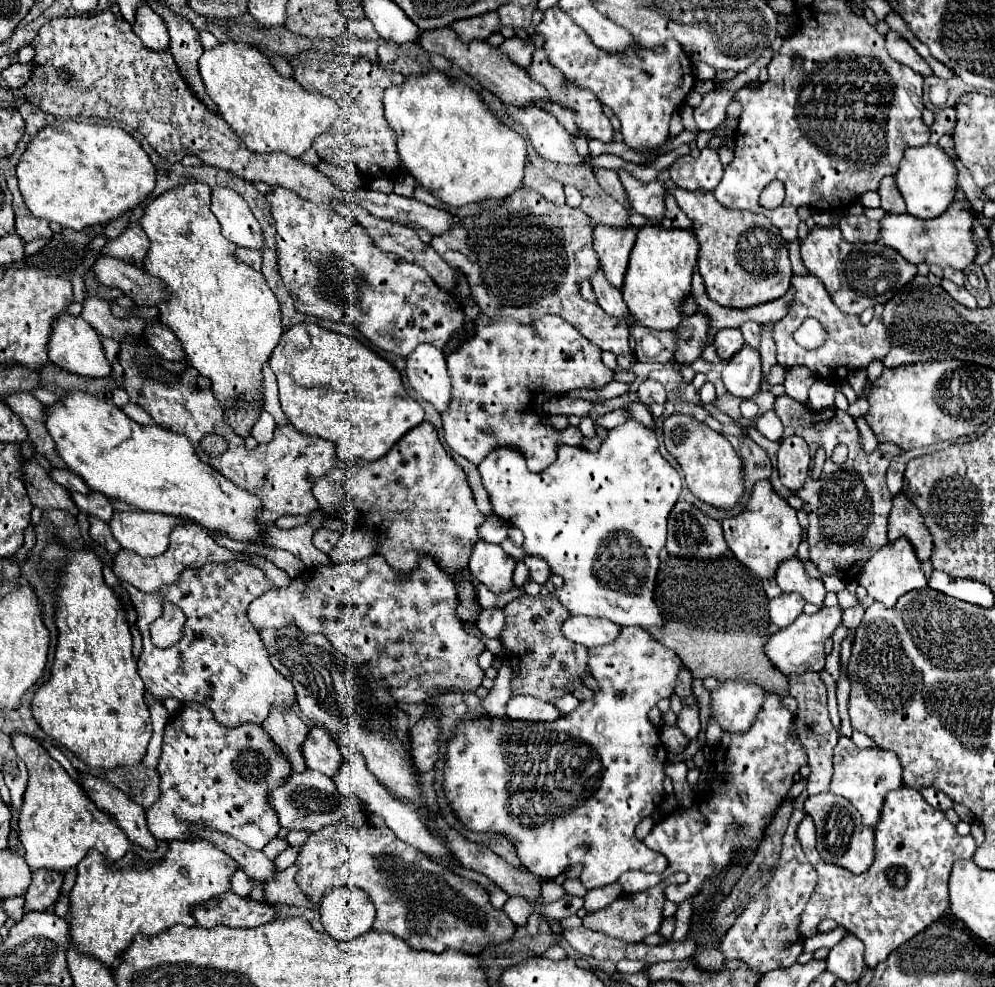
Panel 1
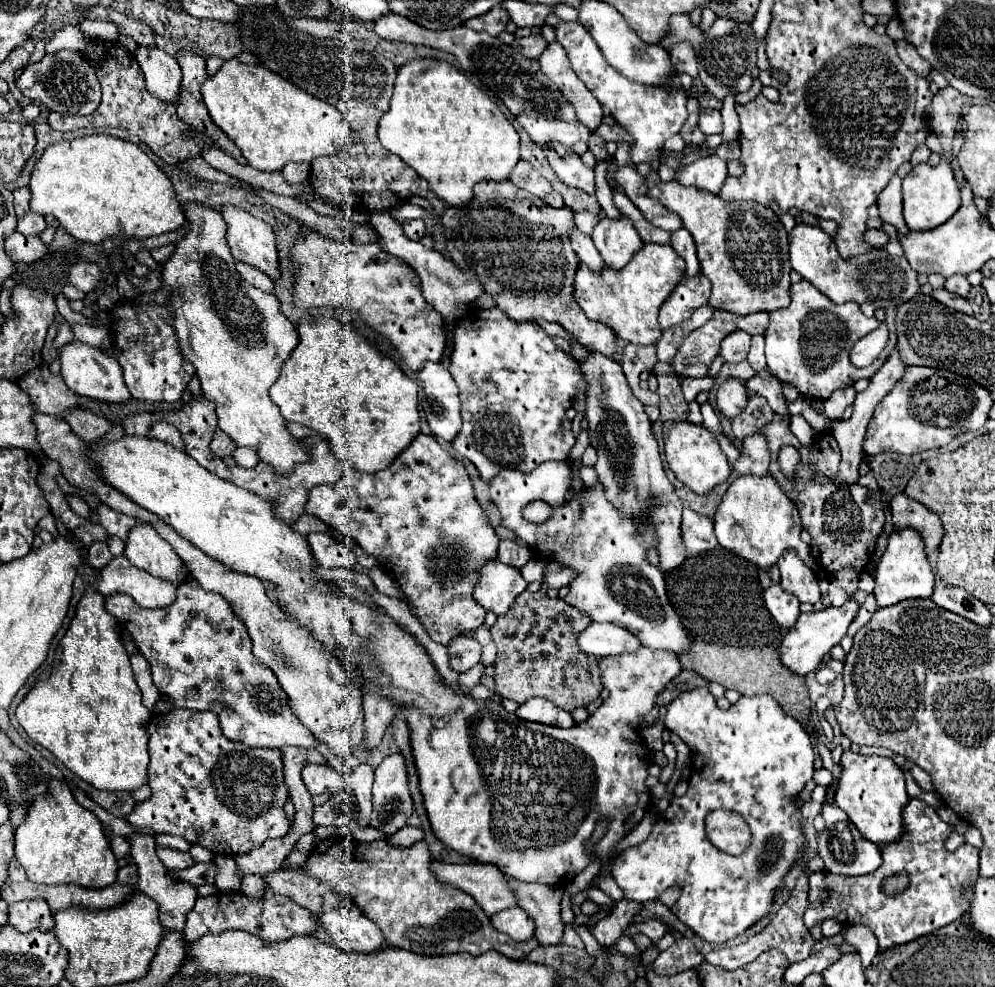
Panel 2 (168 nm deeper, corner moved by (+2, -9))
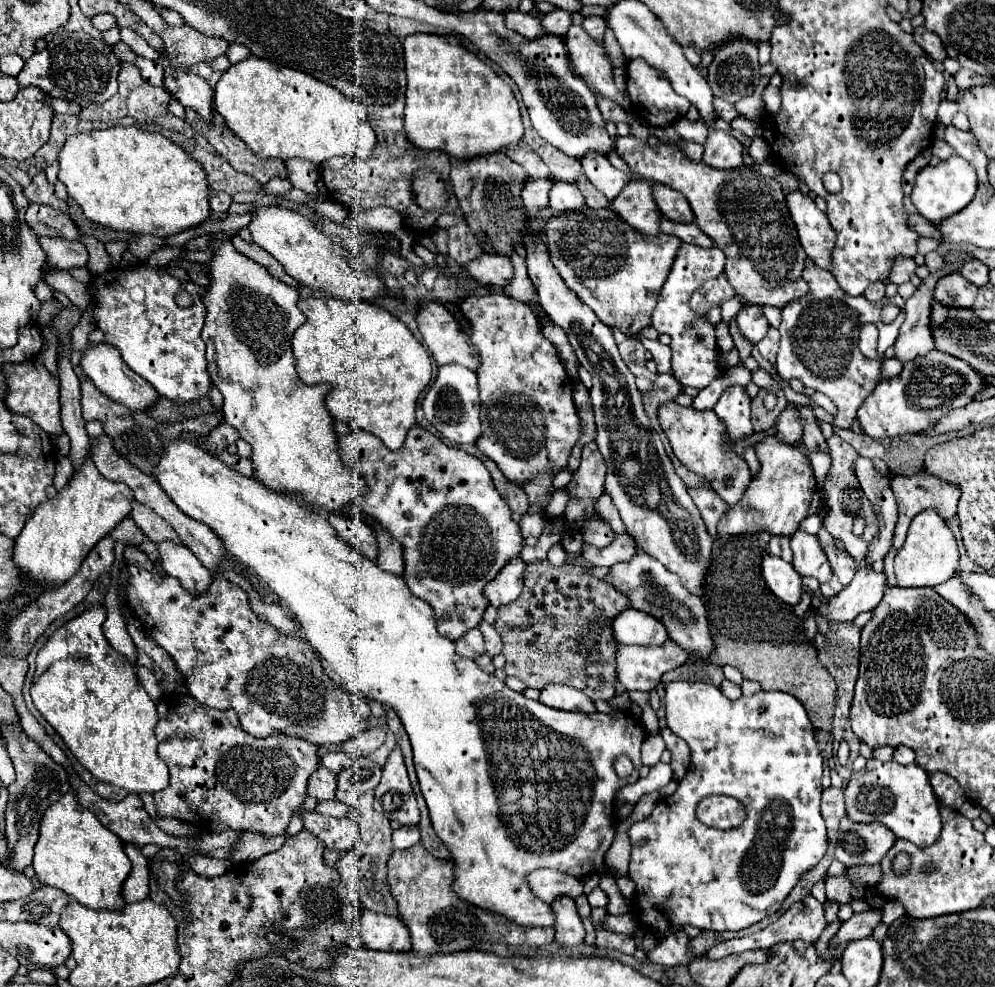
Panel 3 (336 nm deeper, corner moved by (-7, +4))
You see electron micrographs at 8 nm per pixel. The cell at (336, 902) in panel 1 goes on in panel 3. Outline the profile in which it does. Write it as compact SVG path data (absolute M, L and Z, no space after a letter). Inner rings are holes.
M362 909L358 915L358 931L364 939L364 945L378 951L410 951L410 931L394 915L376 913Z

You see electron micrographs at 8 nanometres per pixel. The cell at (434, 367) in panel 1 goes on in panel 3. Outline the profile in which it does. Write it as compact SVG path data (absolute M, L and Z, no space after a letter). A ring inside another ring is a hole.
M444 365L438 369L436 381L430 385L424 401L422 401L426 419L456 445L476 443L482 433L480 425L480 397L476 385L476 373L462 365Z

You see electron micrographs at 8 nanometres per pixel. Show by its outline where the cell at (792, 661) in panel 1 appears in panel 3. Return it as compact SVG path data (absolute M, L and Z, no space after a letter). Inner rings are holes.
M872 567L858 569L856 577L848 587L844 587L838 595L832 595L816 607L814 615L806 615L804 619L804 635L814 641L818 635L818 617L824 617L828 623L850 623L860 613L876 609L886 589L886 575L876 573Z

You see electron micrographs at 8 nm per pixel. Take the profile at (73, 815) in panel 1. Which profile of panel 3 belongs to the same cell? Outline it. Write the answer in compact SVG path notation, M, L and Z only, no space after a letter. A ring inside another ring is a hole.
M74 791L50 805L40 821L40 837L34 845L34 869L40 883L62 889L90 909L118 911L124 907L120 889L130 873L124 843L100 819L80 805Z

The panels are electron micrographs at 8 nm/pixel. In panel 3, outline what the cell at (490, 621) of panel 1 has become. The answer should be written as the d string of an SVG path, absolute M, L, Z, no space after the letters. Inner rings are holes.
M482 621L482 623L478 625L478 629L482 631L484 641L486 641L486 655L490 655L490 657L498 655L498 653L502 651L502 639L500 639L500 633L494 629L494 625Z

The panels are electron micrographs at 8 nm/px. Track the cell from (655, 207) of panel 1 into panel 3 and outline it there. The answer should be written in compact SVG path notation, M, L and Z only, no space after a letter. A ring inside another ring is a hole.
M654 183L652 195L654 195L656 205L660 207L660 213L664 213L664 217L670 217L672 221L680 221L680 223L692 223L694 221L694 213L680 191L664 187L660 183Z

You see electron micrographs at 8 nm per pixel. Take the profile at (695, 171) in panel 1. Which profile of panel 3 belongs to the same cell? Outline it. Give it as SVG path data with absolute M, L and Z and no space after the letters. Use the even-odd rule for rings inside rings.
M710 129L710 135L704 145L702 163L714 169L736 169L742 167L742 145L736 137L726 131Z

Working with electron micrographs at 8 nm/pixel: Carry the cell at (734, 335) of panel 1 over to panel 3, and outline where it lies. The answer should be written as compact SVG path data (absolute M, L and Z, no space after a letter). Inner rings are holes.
M748 305L748 307L742 307L738 317L736 317L736 323L738 323L738 329L740 333L752 343L756 345L768 331L768 321L766 317L760 313L760 307L758 305Z

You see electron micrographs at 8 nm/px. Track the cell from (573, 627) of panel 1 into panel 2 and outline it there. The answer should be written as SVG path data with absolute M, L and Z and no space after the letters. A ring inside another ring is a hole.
M593 622L587 630L579 634L579 648L585 654L605 658L605 656L619 656L625 652L635 652L641 648L641 642L621 626Z

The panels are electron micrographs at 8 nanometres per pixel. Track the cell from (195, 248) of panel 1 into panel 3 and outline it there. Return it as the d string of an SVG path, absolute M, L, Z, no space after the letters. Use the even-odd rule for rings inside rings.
M212 239L212 253L210 283L202 295L202 303L208 309L202 337L206 343L208 373L212 383L224 395L224 421L252 445L256 479L274 491L298 493L302 501L320 505L324 515L344 507L348 501L360 499L360 493L364 493L364 481L356 481L356 475L340 461L332 417L324 407L324 395L330 385L306 385L296 373L292 335L306 321L298 309L298 291L274 279L262 265L238 253L228 239Z

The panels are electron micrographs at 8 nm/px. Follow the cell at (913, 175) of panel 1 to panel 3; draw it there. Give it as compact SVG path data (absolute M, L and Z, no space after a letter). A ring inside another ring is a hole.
M952 155L946 161L940 161L936 167L926 165L924 169L920 169L916 173L916 181L914 181L914 189L910 197L916 211L924 219L928 219L932 225L938 225L942 219L958 213L974 199L976 185L978 185L978 179L972 165L968 165L968 161L964 161L958 155Z

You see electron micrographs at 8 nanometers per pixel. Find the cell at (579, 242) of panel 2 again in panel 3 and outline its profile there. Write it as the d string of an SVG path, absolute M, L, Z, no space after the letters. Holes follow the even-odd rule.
M550 177L554 181L552 193L550 193L550 207L558 213L584 213L588 211L588 205L578 191L576 185L568 185L564 181L558 181L556 177Z

